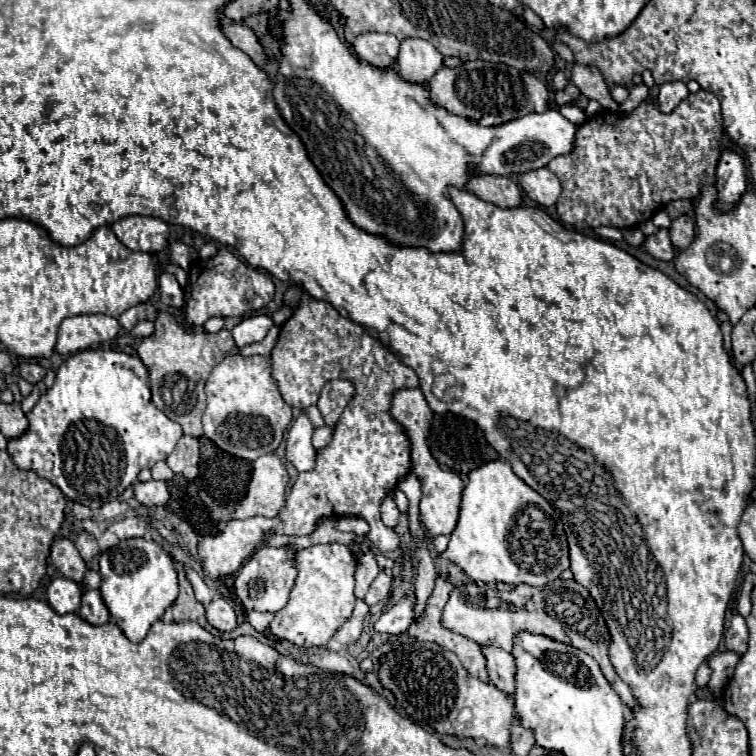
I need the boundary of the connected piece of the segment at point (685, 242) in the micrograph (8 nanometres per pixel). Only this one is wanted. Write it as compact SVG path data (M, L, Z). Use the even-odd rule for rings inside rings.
M681 215L679 219L675 219L671 223L669 237L671 237L671 243L677 251L685 251L695 237L695 221L689 215Z

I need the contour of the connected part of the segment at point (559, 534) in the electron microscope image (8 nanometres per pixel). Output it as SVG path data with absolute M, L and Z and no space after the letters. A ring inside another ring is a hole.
M489 461L469 473L469 481L463 489L461 511L455 531L449 537L449 547L443 553L445 559L459 565L473 581L483 583L527 583L541 587L549 581L555 581L561 571L569 569L569 549L563 523L557 511L543 499L535 489L531 489L523 479L519 479L509 461Z

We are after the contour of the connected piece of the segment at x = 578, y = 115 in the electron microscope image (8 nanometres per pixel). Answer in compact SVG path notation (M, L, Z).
M575 101L565 103L563 107L559 107L559 111L561 111L561 115L563 115L563 117L567 117L569 121L573 121L573 123L577 123L577 125L585 123L585 119L587 119L585 111L583 111L581 107L577 107L577 105L575 105Z

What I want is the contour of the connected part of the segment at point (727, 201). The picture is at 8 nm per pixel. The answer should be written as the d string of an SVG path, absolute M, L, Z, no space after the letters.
M725 149L719 157L717 163L717 183L715 183L717 191L719 191L719 201L717 207L721 207L723 211L731 209L739 197L745 193L747 187L747 175L745 175L745 161L739 153Z

